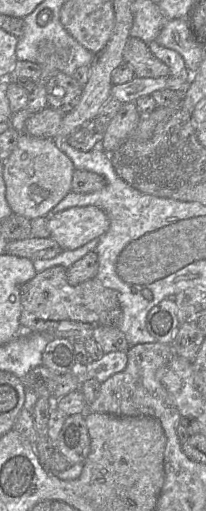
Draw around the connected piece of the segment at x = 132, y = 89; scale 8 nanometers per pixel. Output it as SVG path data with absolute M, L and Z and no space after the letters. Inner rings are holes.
M171 75L161 78L135 77L125 84L113 85L111 97L122 103L135 102L138 98L151 95L161 89L171 89L186 92L188 80L181 80Z

